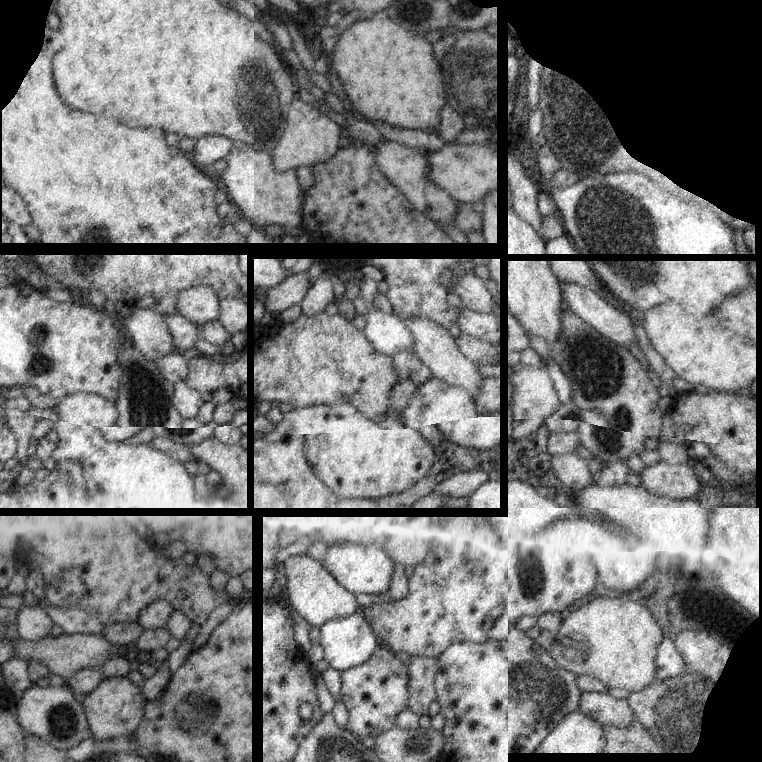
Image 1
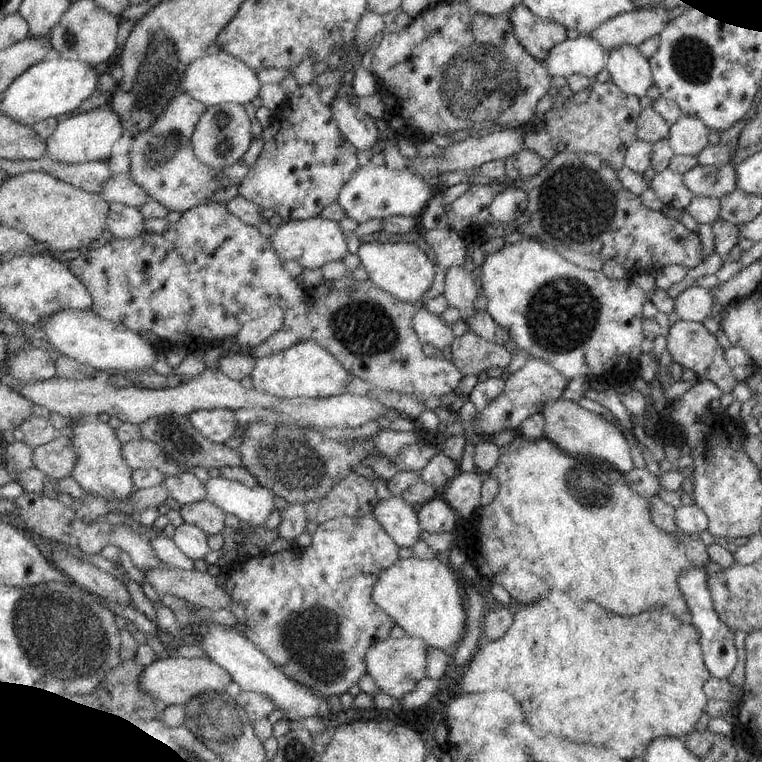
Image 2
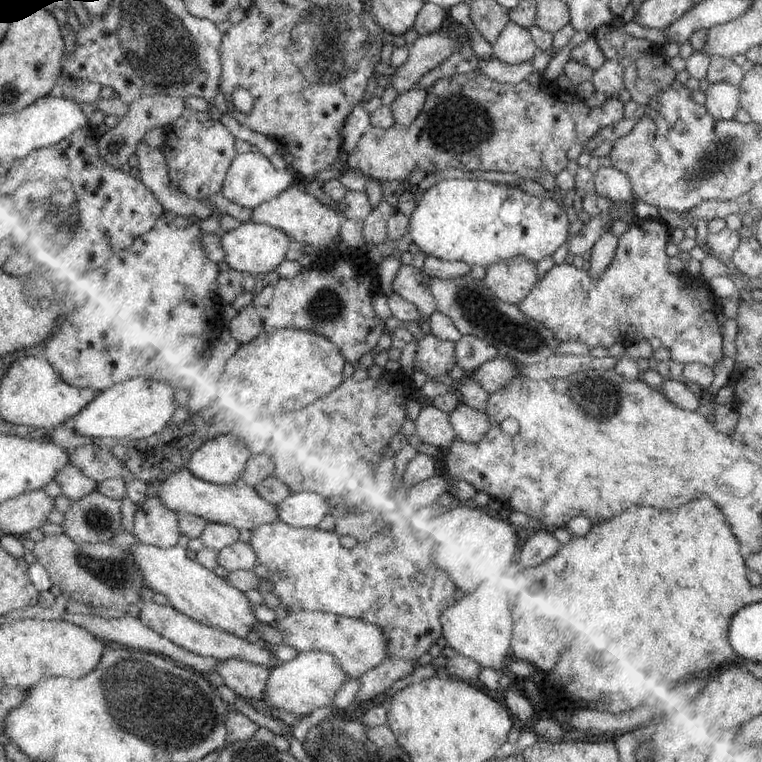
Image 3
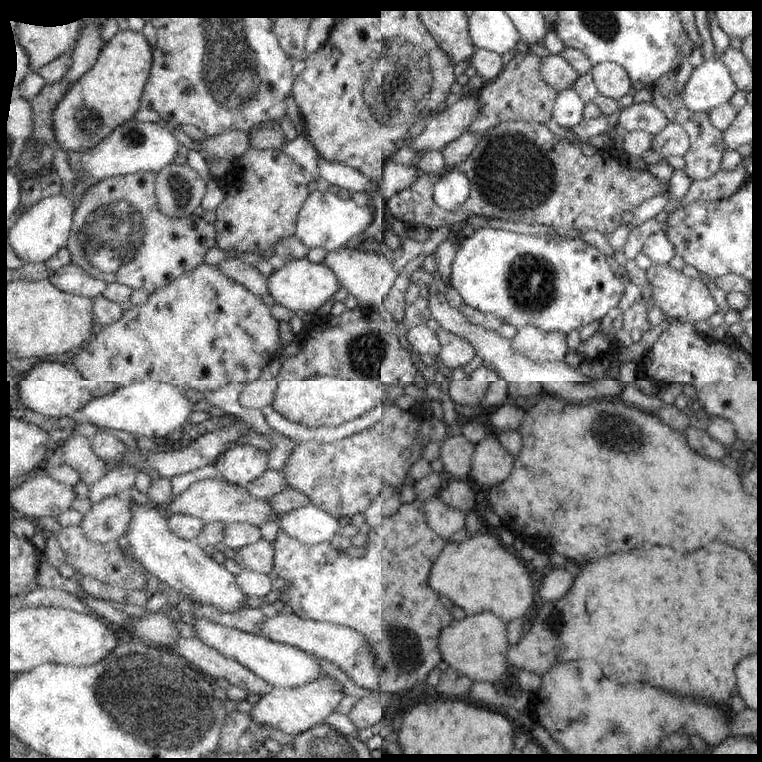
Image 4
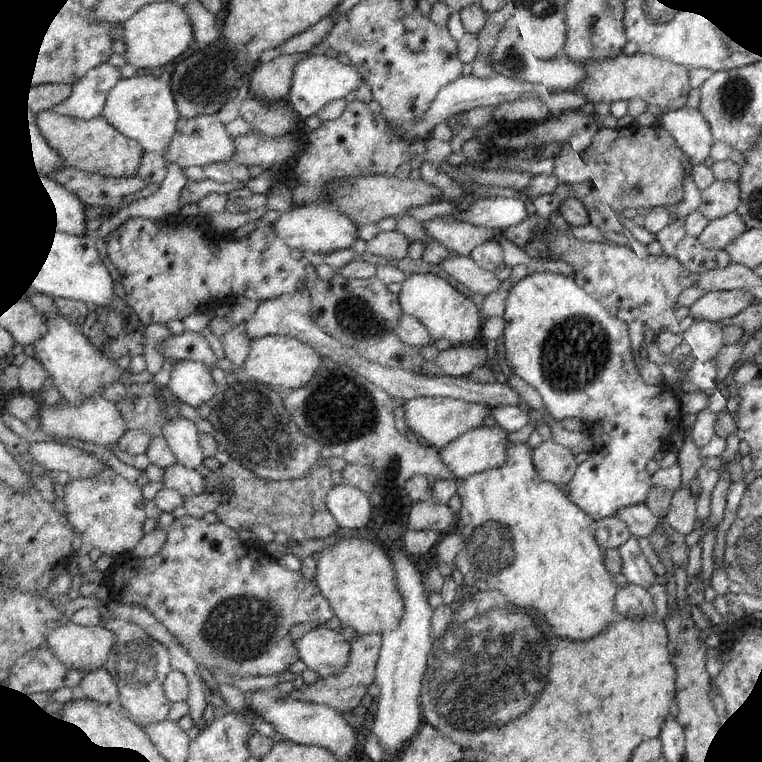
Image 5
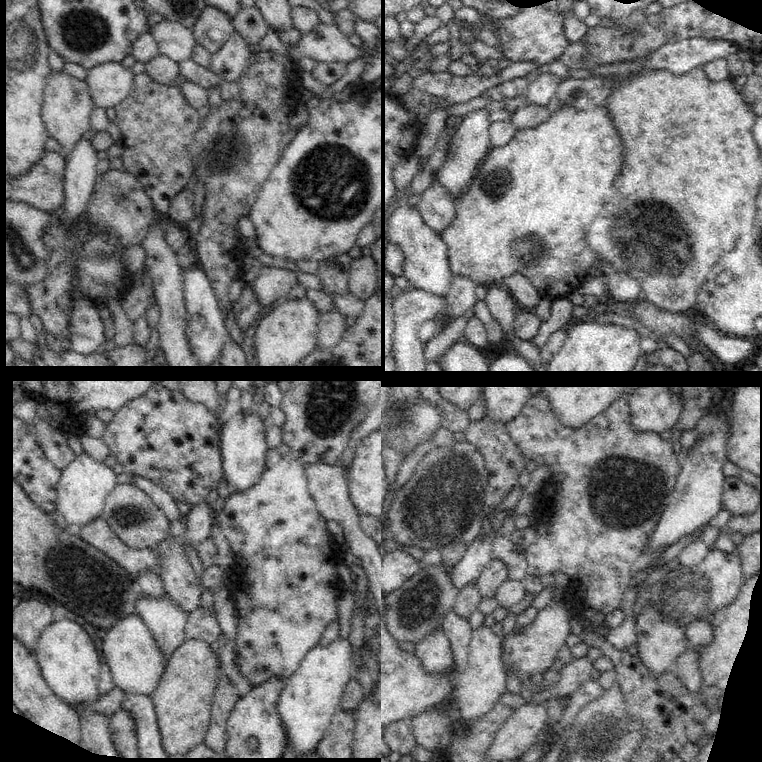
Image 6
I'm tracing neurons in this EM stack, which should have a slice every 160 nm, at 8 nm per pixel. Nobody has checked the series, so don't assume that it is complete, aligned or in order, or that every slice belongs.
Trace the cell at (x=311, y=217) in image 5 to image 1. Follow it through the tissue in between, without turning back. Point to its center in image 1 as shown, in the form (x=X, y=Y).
(x=359, y=568)

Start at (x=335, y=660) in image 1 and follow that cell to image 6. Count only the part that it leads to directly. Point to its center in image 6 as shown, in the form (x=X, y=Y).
(x=206, y=328)

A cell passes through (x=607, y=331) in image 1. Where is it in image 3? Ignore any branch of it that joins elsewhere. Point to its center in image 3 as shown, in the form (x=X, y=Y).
(x=168, y=622)

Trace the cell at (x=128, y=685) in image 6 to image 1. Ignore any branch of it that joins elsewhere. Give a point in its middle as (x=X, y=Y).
(x=577, y=739)

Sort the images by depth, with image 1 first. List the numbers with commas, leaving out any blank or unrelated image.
1, 3, 4, 2, 6, 5

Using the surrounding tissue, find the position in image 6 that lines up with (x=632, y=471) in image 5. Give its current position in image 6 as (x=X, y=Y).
(x=435, y=120)

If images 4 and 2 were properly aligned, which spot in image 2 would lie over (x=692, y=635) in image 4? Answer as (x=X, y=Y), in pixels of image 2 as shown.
(x=626, y=711)

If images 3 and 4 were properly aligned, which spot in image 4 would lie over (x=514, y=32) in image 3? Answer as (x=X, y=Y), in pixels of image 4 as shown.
(x=575, y=90)

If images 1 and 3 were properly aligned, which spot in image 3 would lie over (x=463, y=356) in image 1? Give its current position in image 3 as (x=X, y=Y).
(x=244, y=527)

